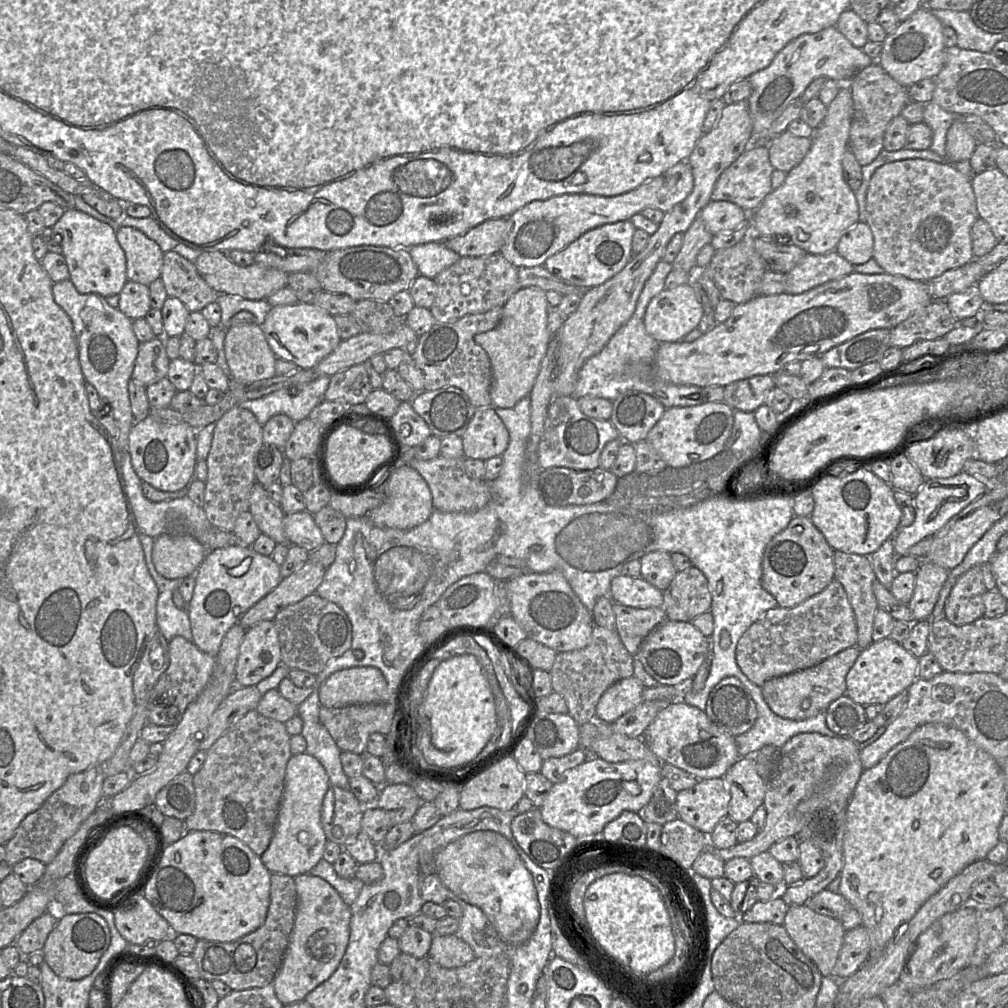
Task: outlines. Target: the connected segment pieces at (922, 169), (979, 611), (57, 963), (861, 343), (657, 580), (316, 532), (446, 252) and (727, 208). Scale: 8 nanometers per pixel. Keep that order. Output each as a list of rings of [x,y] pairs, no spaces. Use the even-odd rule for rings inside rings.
[[[920,158],[898,160],[880,166],[871,177],[866,195],[866,223],[869,225],[874,236],[873,258],[885,270],[885,273],[927,282],[934,277],[940,276],[949,269],[961,267],[972,261],[974,259],[974,253],[972,250],[971,227],[978,218],[979,216],[974,191],[972,189],[971,177],[961,173],[956,169],[954,164],[949,161],[937,163]]]
[[[981,566],[972,567],[953,586],[945,603],[944,617],[957,626],[984,617],[984,596],[987,591]]]
[[[95,913],[65,914],[49,933],[42,949],[43,960],[60,978],[81,980],[90,975],[110,944],[110,930]]]
[[[868,330],[831,348],[820,358],[825,368],[844,368],[853,371],[863,365],[879,362],[890,347],[890,330]]]
[[[653,551],[640,558],[641,577],[657,589],[666,590],[675,575],[675,568],[671,555],[664,551]]]
[[[306,510],[285,515],[284,531],[290,545],[300,546],[308,552],[316,550],[325,543],[313,515]]]
[[[428,242],[409,248],[419,275],[434,279],[441,271],[456,263],[461,256],[442,242]]]
[[[710,201],[700,212],[707,230],[716,235],[732,231],[749,221],[749,213],[729,201]]]

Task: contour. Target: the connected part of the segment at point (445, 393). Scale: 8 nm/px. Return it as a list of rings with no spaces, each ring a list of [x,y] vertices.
[[[453,386],[416,392],[410,403],[439,438],[462,437],[477,410],[467,395]]]

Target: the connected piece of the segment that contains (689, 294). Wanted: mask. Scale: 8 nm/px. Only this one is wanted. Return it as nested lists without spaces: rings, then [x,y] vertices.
[[[693,279],[690,283],[682,284],[672,289],[665,288],[654,296],[647,305],[644,326],[649,335],[658,343],[678,342],[698,327],[703,315],[703,307]]]

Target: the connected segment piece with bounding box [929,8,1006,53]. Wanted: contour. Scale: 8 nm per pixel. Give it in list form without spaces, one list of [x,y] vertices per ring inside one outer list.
[[[931,9],[931,12],[944,24],[957,33],[957,47],[960,49],[992,52],[999,41],[1006,39],[1006,34],[990,33],[979,28],[969,11]]]

